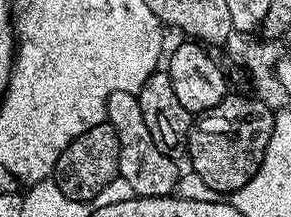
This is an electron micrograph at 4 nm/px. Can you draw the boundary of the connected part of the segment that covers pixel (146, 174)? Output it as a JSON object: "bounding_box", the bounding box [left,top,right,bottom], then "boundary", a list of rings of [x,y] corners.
{"bounding_box":[106,91,180,197],"boundary":[[[116,91],[106,100],[106,121],[118,146],[117,176],[123,177],[132,187],[135,197],[169,197],[177,190],[180,168],[169,153],[160,151],[144,127],[138,94]]]}

